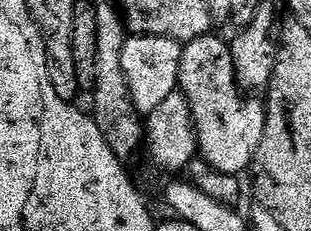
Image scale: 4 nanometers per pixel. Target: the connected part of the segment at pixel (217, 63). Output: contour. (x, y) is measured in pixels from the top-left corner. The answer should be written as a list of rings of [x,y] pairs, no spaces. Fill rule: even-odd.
[[[208,34],[201,38],[193,38],[188,44],[183,45],[178,91],[185,94],[191,107],[199,143],[198,155],[205,162],[209,162],[213,170],[221,170],[221,174],[242,177],[250,169],[253,158],[261,146],[261,138],[265,134],[267,125],[267,110],[262,99],[245,98],[235,77],[231,45],[226,39],[223,41],[221,37],[215,35]]]

